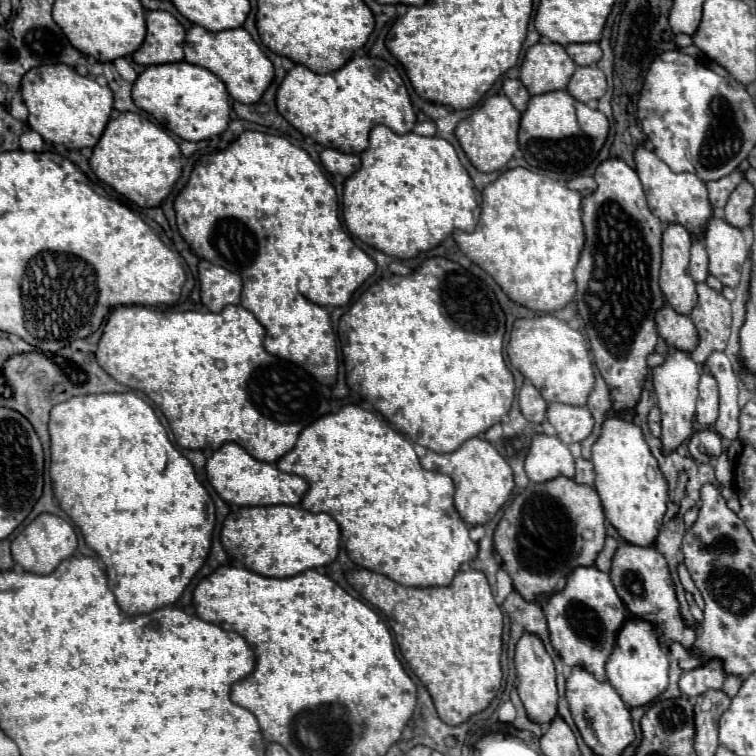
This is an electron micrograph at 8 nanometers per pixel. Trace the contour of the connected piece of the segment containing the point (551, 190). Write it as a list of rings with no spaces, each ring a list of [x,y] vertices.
[[[515,167],[499,175],[497,181],[489,183],[483,189],[481,197],[481,219],[477,223],[477,229],[473,233],[453,233],[453,239],[465,253],[465,257],[479,265],[485,273],[489,273],[497,281],[497,285],[507,293],[507,297],[517,305],[529,307],[533,311],[553,313],[571,303],[577,293],[573,271],[581,255],[581,245],[585,245],[585,229],[581,221],[581,195],[577,191],[571,191],[566,181],[551,179],[543,169]]]

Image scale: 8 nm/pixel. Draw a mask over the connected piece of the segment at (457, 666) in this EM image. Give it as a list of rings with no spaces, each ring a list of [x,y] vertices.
[[[353,569],[347,573],[347,581],[353,589],[377,607],[387,619],[391,619],[391,629],[395,641],[421,683],[431,691],[435,709],[447,725],[461,725],[469,717],[485,711],[493,697],[497,695],[503,679],[501,653],[503,653],[503,611],[495,603],[487,577],[481,571],[459,571],[449,587],[405,587],[391,581],[385,575],[373,573],[369,569]]]

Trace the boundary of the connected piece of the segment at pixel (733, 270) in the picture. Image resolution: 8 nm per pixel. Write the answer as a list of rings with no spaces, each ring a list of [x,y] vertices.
[[[711,217],[705,231],[705,247],[709,255],[709,273],[723,285],[735,289],[741,281],[741,265],[747,259],[747,243],[741,229]]]

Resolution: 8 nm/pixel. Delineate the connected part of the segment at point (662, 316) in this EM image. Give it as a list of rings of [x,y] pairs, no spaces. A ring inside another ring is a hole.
[[[665,305],[657,311],[655,323],[659,335],[669,347],[685,349],[685,353],[691,353],[697,347],[697,329],[693,329],[693,321],[689,321],[687,315],[679,315]]]

